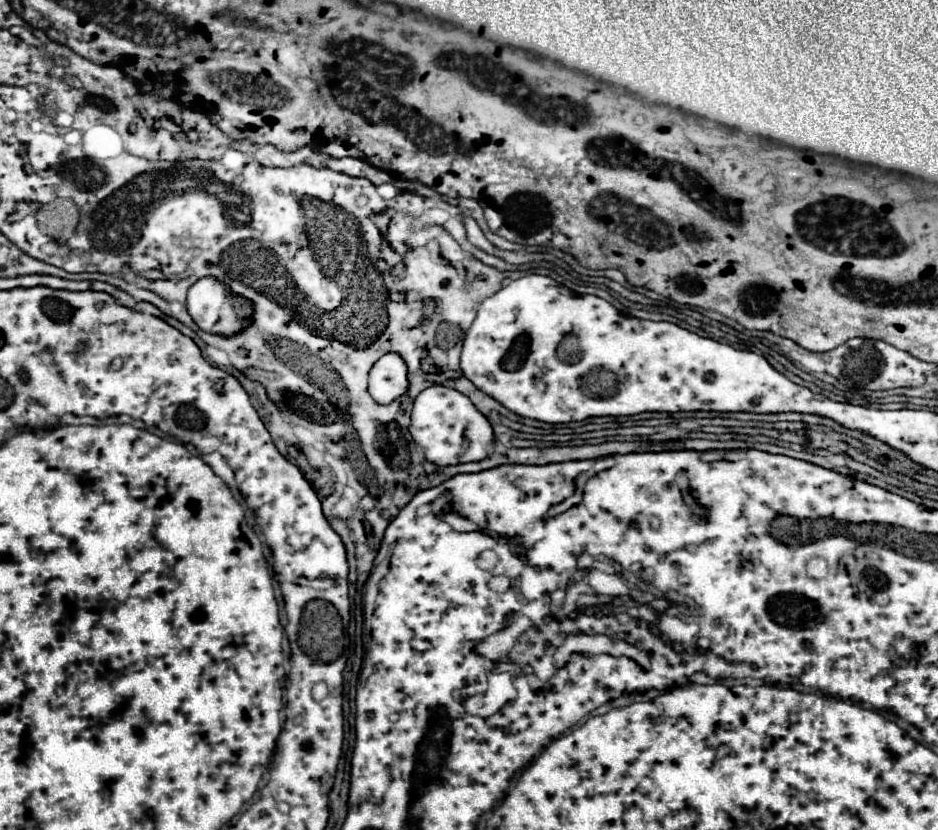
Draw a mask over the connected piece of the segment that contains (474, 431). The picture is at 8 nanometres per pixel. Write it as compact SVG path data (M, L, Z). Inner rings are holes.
M418 394L412 408L410 434L414 442L424 450L426 460L448 466L462 462L478 462L486 458L486 448L494 438L488 420L474 408L474 404L462 396L462 402L436 402L436 394Z

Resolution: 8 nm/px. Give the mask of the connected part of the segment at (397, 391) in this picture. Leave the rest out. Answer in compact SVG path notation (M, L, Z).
M398 354L382 356L370 372L370 396L378 404L390 404L394 398L402 396L408 388L406 364Z

